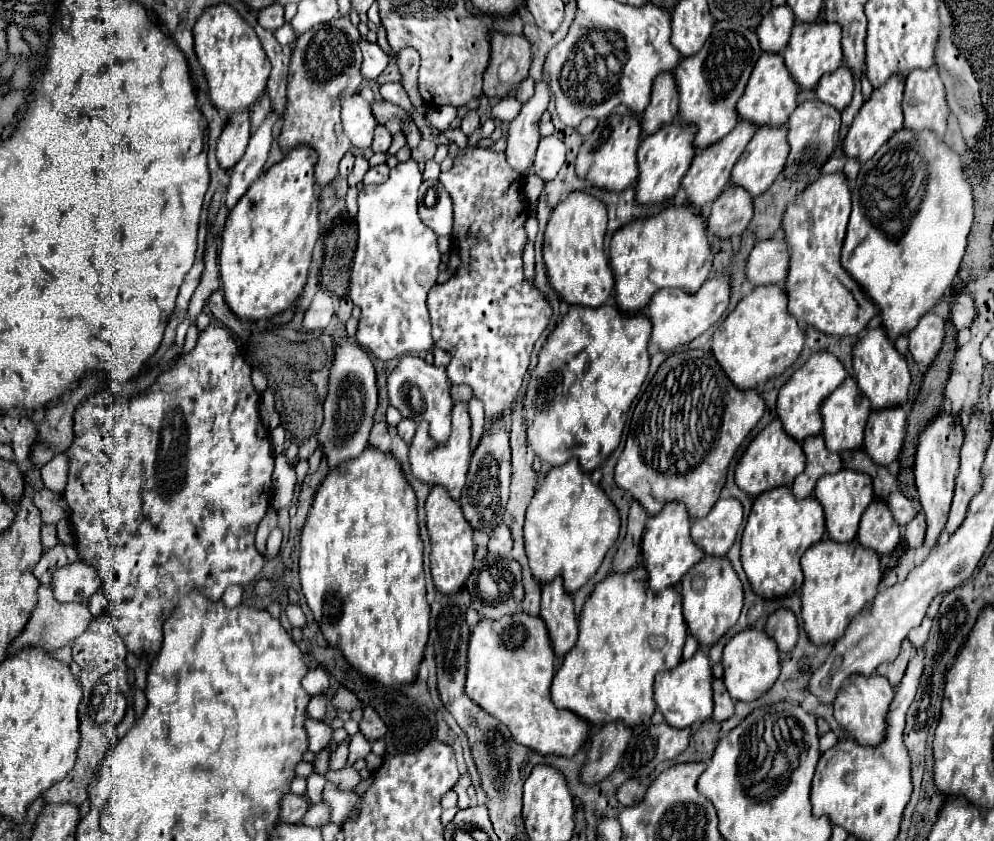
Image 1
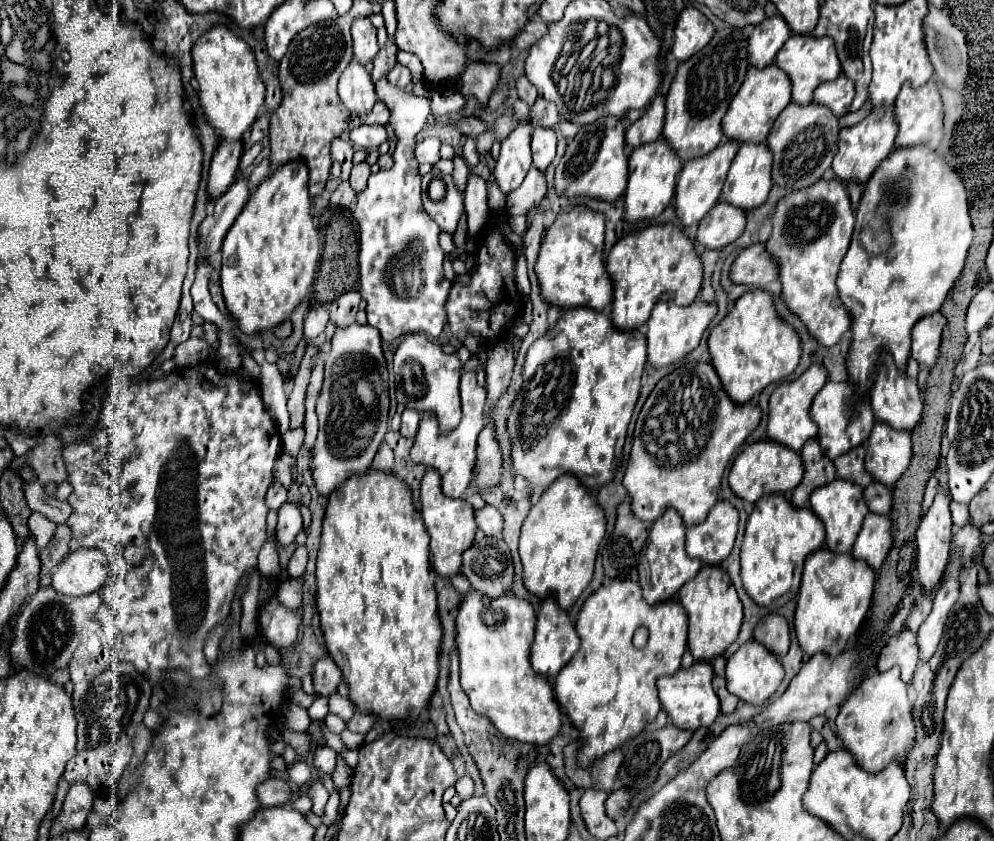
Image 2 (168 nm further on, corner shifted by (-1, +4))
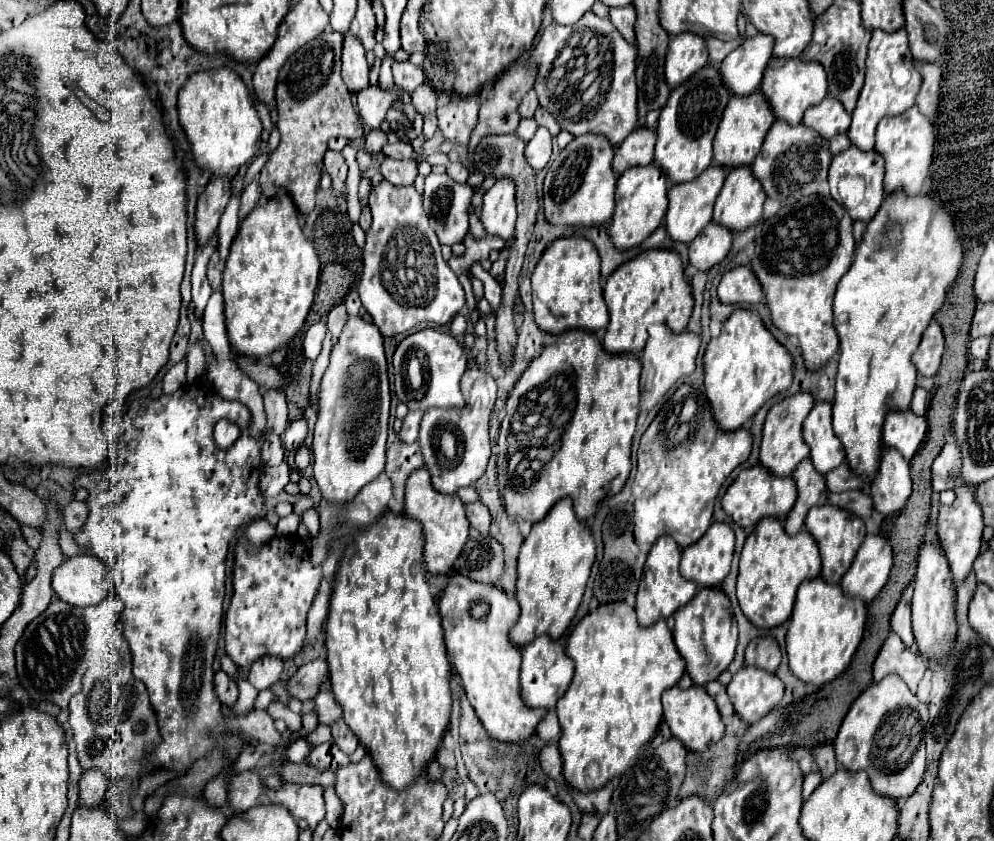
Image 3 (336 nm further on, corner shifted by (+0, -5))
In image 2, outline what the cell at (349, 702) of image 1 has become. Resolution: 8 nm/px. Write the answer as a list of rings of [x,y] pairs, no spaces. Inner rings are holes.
[[[324,657],[316,663],[312,677],[314,677],[314,691],[324,697],[338,693],[338,687],[344,681],[342,671],[338,669],[338,665],[330,657]]]

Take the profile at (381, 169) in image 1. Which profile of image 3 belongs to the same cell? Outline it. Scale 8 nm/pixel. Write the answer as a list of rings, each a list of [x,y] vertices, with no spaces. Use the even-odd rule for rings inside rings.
[[[385,158],[379,166],[379,172],[383,174],[383,178],[391,184],[413,184],[417,178],[417,162],[415,160],[391,160]]]

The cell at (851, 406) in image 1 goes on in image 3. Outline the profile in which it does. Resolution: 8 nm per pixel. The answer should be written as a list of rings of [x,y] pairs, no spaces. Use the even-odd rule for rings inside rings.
[[[819,402],[813,406],[803,422],[803,440],[811,448],[811,462],[817,472],[825,474],[845,460],[841,440],[831,428],[831,402]]]

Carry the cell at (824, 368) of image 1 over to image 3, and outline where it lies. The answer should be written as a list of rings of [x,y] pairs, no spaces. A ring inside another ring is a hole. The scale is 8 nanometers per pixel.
[[[795,394],[795,396],[783,398],[781,402],[773,404],[771,410],[767,412],[765,426],[763,426],[763,440],[761,440],[759,460],[761,460],[765,470],[771,470],[773,476],[791,476],[795,466],[809,456],[809,446],[805,446],[805,440],[801,436],[801,424],[807,418],[813,404],[815,404],[813,396]]]

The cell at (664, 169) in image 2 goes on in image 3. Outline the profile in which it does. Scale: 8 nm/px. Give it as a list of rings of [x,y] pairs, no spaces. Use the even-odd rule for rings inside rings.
[[[657,164],[637,166],[625,170],[625,174],[619,176],[615,188],[615,212],[607,230],[615,250],[625,252],[629,248],[639,246],[647,236],[651,236],[661,226],[667,210],[667,188],[667,178],[663,170],[657,168]]]

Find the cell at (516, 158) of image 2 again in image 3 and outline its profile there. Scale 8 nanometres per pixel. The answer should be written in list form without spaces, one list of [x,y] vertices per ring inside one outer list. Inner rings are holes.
[[[501,178],[489,192],[485,192],[479,220],[487,234],[511,240],[515,230],[515,218],[515,184],[509,178]]]

